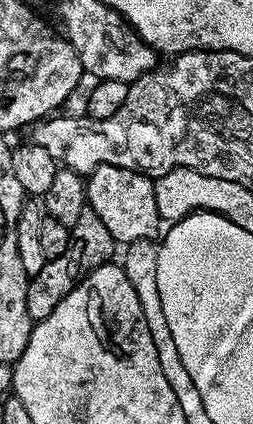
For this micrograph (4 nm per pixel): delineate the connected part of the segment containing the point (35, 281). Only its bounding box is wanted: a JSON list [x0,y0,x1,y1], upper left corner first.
[27,208,117,322]

